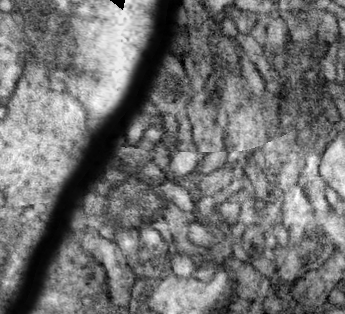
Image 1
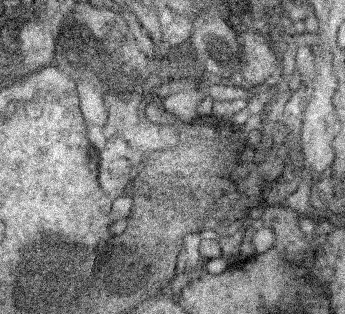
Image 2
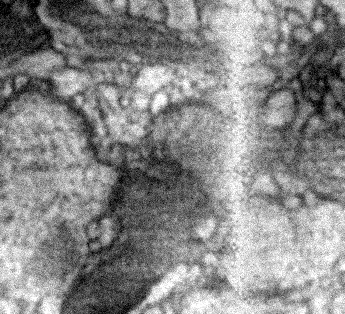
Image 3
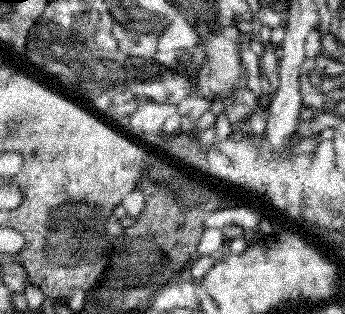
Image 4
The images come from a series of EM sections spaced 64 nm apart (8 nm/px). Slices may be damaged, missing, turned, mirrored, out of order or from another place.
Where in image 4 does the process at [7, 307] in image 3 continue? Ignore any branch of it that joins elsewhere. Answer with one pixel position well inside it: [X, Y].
[34, 296]

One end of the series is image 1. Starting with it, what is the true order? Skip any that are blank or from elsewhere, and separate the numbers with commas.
1, 2, 4, 3

